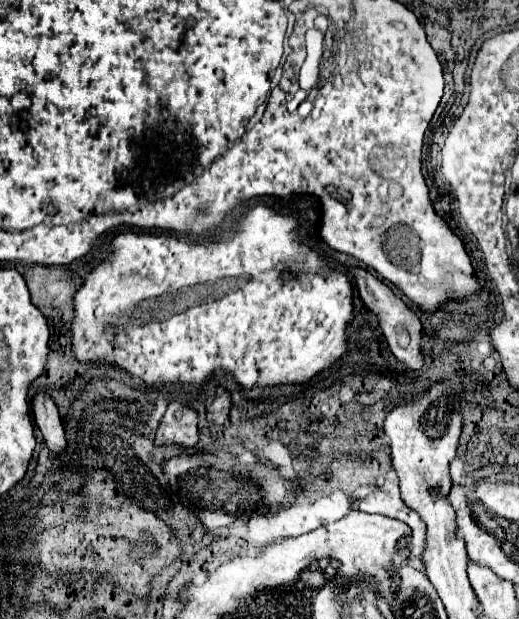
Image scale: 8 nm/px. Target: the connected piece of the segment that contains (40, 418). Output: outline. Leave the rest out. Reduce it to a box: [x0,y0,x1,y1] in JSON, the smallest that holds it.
[33,392,65,454]

